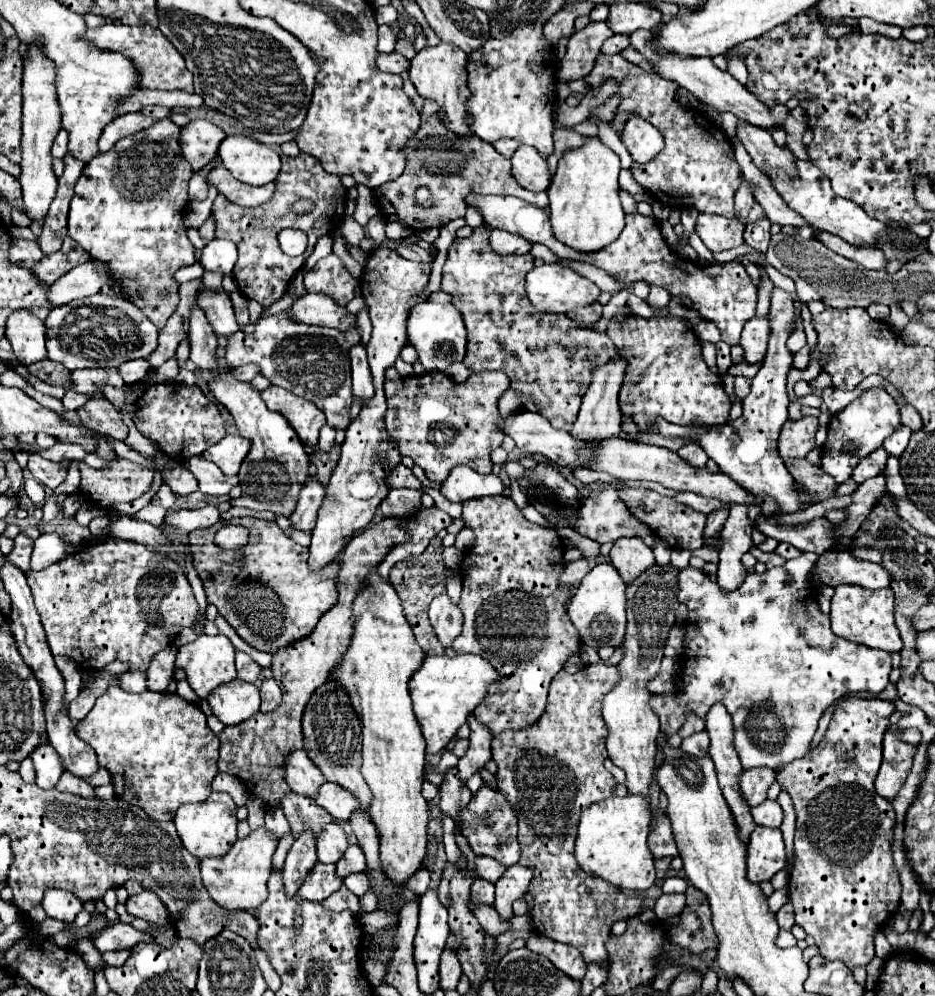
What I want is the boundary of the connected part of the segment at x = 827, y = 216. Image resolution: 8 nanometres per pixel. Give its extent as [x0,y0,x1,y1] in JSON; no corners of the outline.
[769,159,885,247]

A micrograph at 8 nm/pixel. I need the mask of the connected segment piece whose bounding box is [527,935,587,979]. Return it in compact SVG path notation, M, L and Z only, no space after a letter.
M531 935L527 939L527 949L531 949L533 953L545 955L559 971L567 973L573 979L583 979L587 971L587 963L583 961L583 955L579 949L547 939L545 935Z

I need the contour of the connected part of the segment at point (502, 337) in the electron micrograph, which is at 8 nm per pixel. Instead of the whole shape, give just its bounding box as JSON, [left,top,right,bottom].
[441,225,617,431]

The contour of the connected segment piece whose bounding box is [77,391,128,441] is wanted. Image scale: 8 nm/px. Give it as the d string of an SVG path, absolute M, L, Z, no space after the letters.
M95 391L91 399L77 409L77 415L81 419L81 425L85 425L87 429L121 441L127 438L127 425L121 421L117 409L101 395L101 391Z

